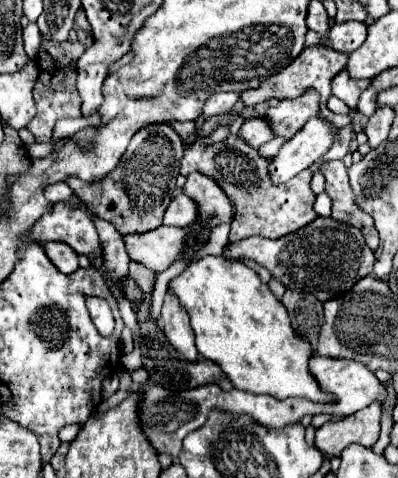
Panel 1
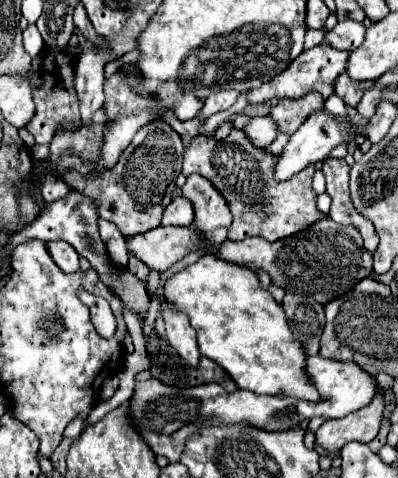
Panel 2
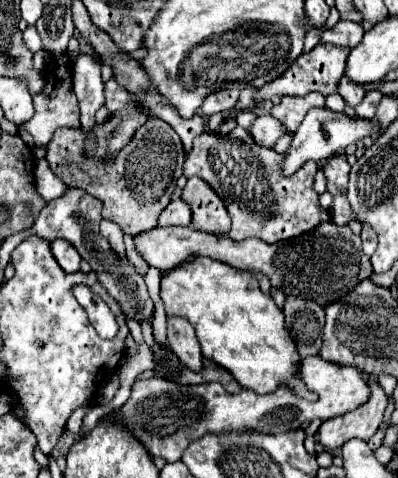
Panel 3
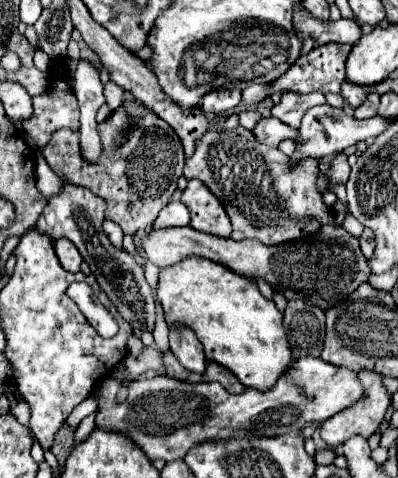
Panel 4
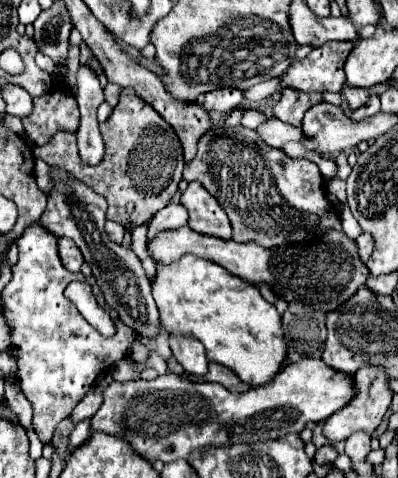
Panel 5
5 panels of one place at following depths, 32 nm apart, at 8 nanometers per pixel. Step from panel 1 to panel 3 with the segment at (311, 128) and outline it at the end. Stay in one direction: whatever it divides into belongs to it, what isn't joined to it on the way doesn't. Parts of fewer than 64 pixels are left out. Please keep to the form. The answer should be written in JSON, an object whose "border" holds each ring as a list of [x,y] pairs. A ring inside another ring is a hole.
{"border":[[[314,108],[312,112],[308,112],[304,122],[300,124],[300,128],[292,136],[290,148],[288,148],[286,158],[280,166],[282,176],[292,176],[308,160],[314,160],[314,162],[326,160],[332,156],[334,150],[348,148],[350,144],[356,144],[358,140],[368,138],[372,134],[372,128],[376,128],[376,124],[372,124],[372,120],[352,120],[346,114],[338,114],[338,112],[332,112],[328,108]]]}

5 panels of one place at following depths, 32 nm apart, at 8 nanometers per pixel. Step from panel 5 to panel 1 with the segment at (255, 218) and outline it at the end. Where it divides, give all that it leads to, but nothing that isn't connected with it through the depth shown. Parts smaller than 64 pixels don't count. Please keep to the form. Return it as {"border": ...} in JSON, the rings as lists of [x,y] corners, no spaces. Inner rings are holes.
{"border":[[[198,136],[198,140],[184,152],[180,160],[180,174],[188,176],[188,172],[208,172],[208,176],[216,176],[224,192],[228,192],[228,198],[236,204],[230,244],[236,244],[250,236],[280,238],[288,232],[302,228],[318,216],[312,210],[316,200],[316,194],[310,190],[312,172],[304,170],[294,180],[288,180],[280,186],[272,186],[268,180],[268,160],[260,158],[254,148],[248,148],[240,140],[236,140],[236,136],[214,146],[204,146],[202,136]]]}

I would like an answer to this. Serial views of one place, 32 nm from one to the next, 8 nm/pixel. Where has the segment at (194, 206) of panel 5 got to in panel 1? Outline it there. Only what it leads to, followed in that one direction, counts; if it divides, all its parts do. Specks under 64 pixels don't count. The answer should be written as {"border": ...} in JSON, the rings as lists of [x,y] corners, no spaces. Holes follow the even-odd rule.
{"border":[[[192,172],[186,176],[184,192],[188,192],[196,200],[196,204],[200,204],[200,216],[208,218],[210,214],[214,214],[212,224],[218,226],[232,220],[230,200],[214,178],[200,172]]]}

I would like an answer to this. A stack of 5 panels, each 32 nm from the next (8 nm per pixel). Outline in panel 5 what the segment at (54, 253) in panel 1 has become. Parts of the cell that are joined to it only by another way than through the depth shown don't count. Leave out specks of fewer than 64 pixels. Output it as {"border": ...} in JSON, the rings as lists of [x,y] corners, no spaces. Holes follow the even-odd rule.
{"border":[[[68,238],[58,240],[58,256],[60,256],[66,270],[80,272],[80,266],[84,264],[84,258],[80,256],[80,250],[76,248],[76,244],[72,240],[68,240]]]}

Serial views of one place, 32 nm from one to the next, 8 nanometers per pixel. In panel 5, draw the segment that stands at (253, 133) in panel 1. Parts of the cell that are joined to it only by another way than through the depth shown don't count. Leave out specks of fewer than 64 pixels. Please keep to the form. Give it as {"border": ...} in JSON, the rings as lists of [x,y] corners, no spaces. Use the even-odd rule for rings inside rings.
{"border":[[[270,118],[264,124],[260,124],[256,128],[256,132],[260,132],[260,138],[268,142],[268,146],[272,148],[280,148],[284,142],[294,140],[294,142],[304,142],[304,138],[300,136],[300,128],[294,128],[290,124],[280,122],[278,118]]]}

